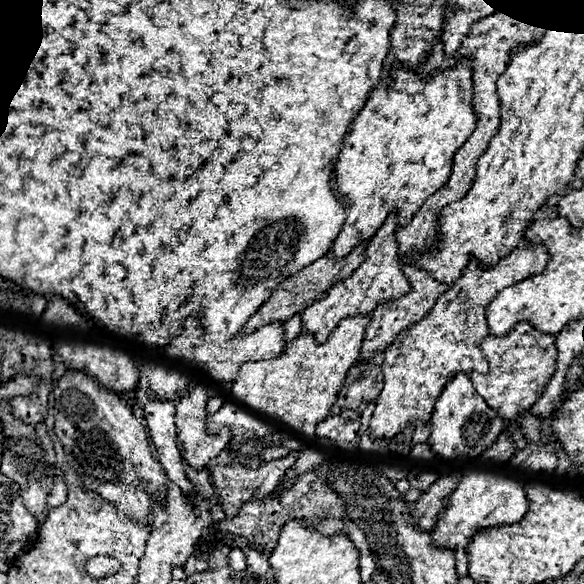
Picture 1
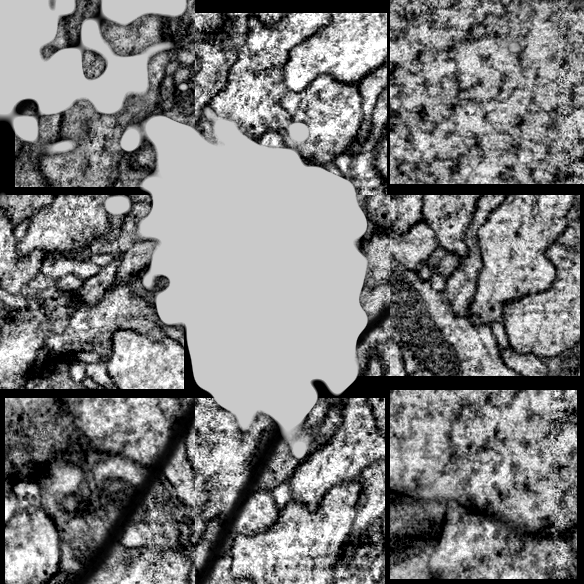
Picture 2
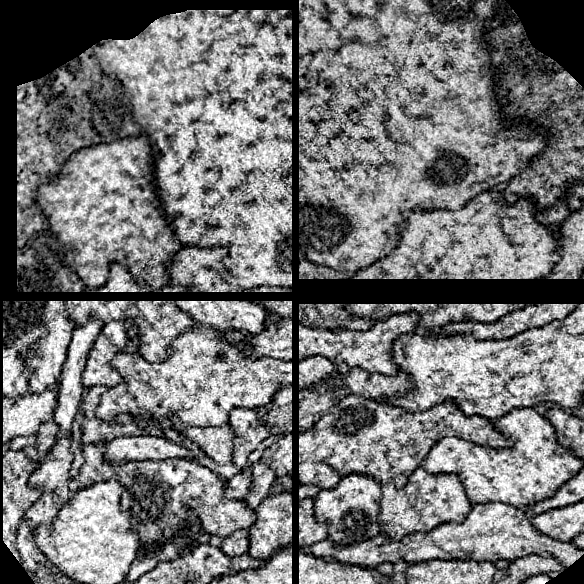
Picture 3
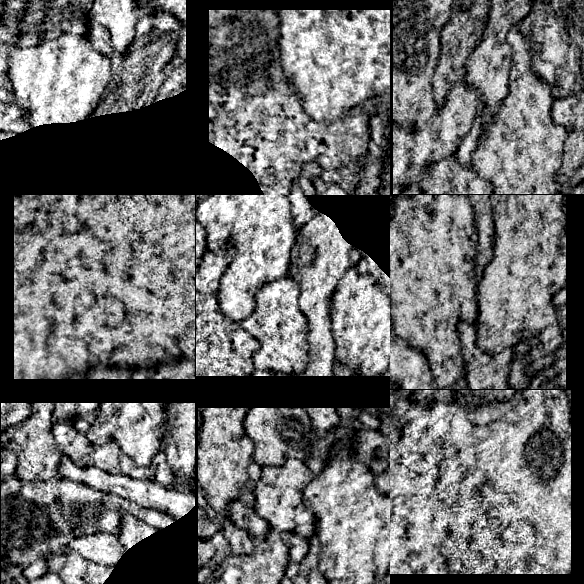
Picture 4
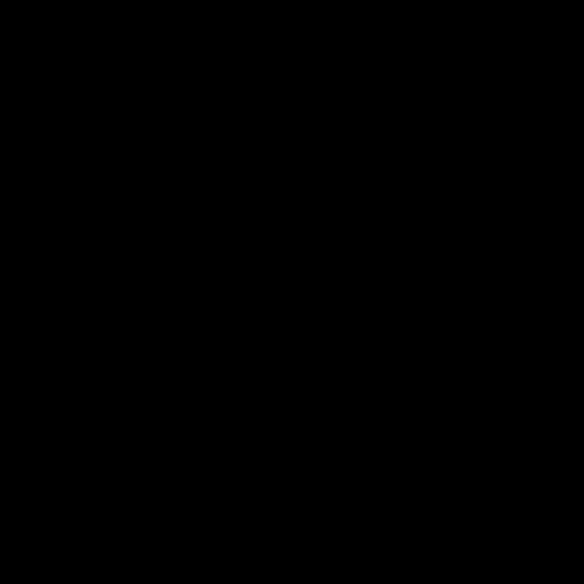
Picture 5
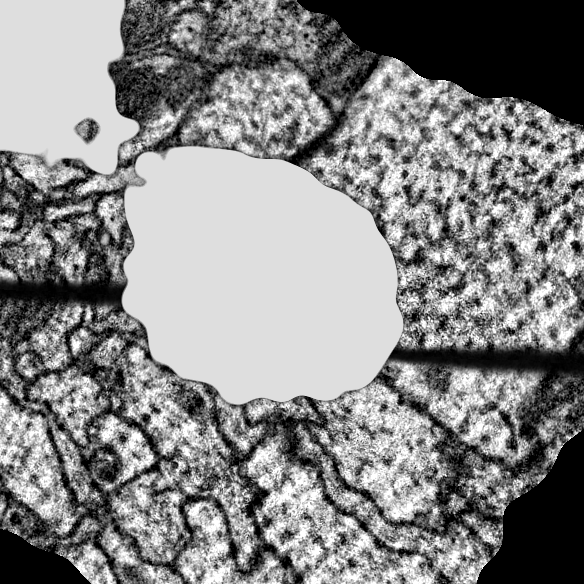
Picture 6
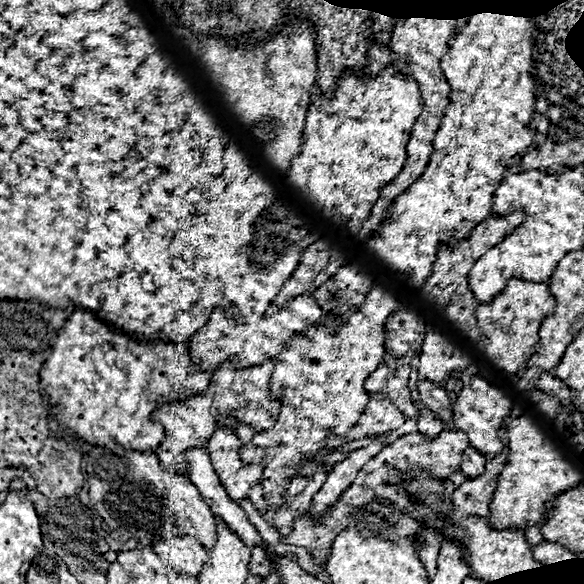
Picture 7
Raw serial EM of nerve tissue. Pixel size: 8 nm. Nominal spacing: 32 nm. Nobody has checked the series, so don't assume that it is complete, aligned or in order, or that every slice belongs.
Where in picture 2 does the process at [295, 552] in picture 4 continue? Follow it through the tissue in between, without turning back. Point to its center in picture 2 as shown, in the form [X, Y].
[442, 262]

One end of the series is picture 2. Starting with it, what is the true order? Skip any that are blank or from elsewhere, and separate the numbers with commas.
2, 1, 6, 7, 3, 4

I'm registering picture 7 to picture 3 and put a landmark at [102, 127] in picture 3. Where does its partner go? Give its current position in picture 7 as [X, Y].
[36, 346]

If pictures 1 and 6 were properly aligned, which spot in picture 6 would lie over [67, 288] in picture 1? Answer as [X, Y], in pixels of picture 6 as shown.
[346, 138]

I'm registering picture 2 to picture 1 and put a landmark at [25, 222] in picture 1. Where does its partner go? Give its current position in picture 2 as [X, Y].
[406, 445]

